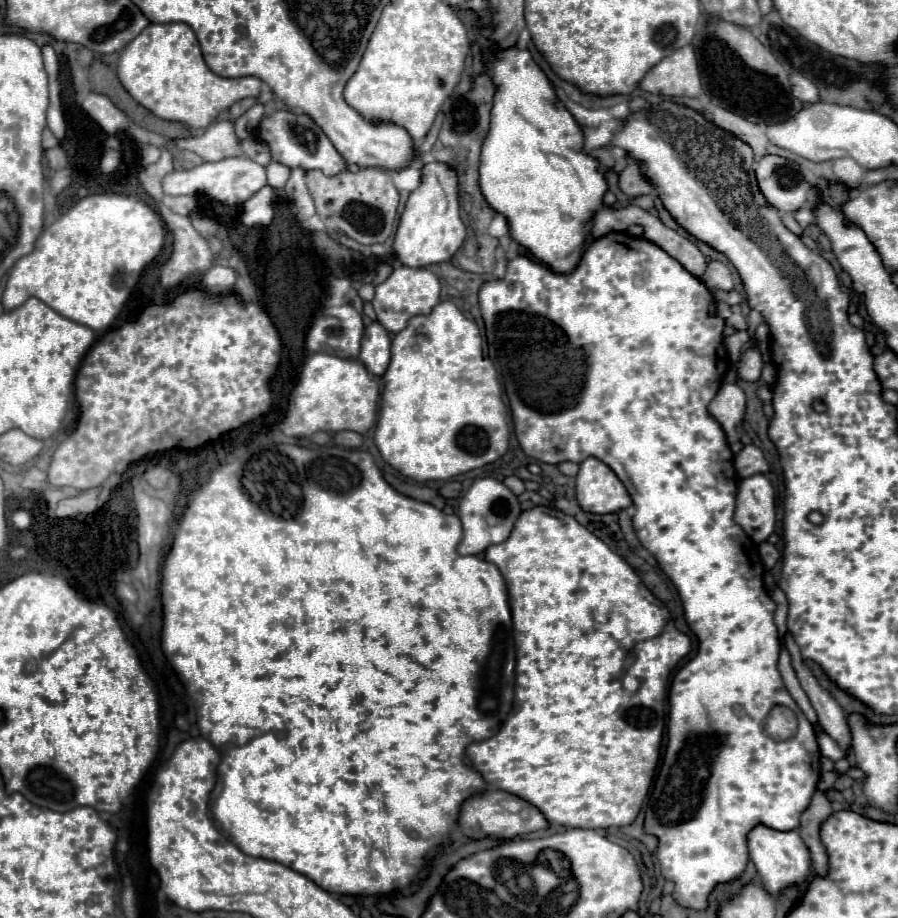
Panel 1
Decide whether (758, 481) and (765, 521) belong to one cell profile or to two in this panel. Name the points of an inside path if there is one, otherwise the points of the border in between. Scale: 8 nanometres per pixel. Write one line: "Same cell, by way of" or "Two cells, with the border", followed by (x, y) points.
Same cell, by way of (766, 487)

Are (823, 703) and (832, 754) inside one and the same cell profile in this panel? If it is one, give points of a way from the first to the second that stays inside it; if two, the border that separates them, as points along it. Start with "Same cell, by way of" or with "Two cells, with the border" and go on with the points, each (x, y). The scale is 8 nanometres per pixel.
Two cells, with the border (818, 728), (825, 730), (827, 734), (831, 735), (831, 738), (834, 738), (839, 743), (839, 746), (842, 746), (842, 749), (844, 751), (847, 751)

